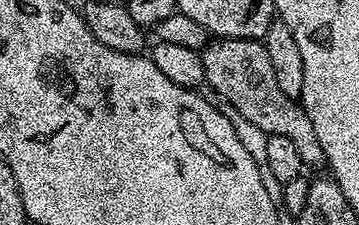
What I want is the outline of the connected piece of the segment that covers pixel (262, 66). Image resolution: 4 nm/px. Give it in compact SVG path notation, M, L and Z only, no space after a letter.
M214 38L206 42L200 56L205 83L212 94L223 97L223 101L239 109L251 125L259 125L266 135L288 137L290 141L295 141L295 149L299 149L299 157L306 168L326 166L323 145L319 145L319 136L315 133L315 125L311 125L311 117L307 117L298 100L283 93L262 40Z

